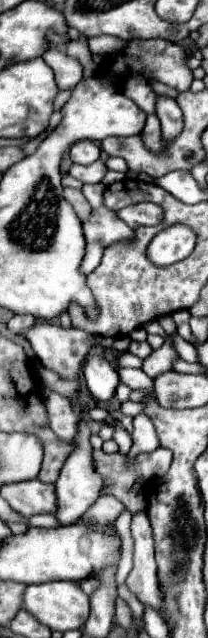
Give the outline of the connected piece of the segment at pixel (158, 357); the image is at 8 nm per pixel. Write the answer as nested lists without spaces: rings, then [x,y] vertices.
[[[166,337],[166,339],[164,339],[164,345],[162,345],[160,349],[156,349],[156,351],[144,361],[142,371],[144,371],[148,377],[156,379],[158,375],[172,371],[176,359],[178,359],[178,351],[176,351],[172,339]]]

